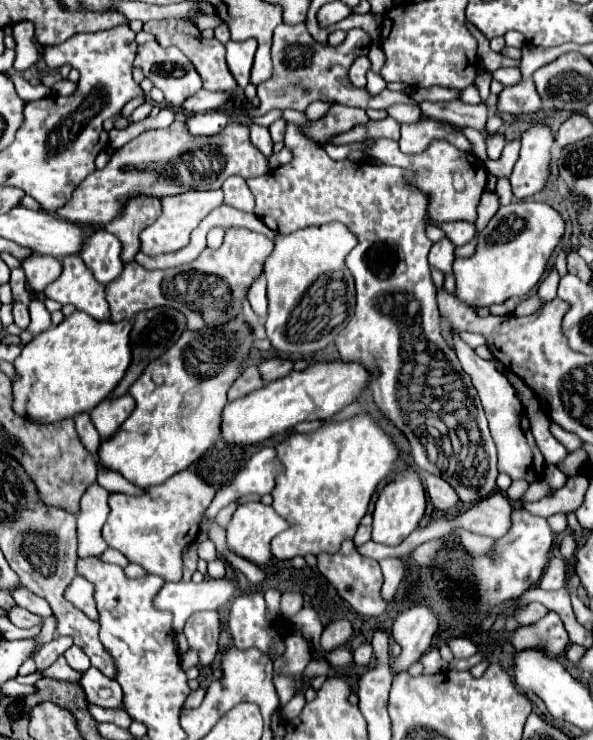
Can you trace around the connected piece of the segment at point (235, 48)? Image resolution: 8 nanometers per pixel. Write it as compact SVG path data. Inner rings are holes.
M228 41L226 43L226 63L236 83L244 89L250 83L250 69L256 53L256 41Z

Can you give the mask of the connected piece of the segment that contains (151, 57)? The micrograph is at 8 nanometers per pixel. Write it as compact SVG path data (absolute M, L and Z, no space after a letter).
M156 41L144 43L138 47L134 67L140 67L174 107L202 89L202 79L194 65L176 47L164 49Z

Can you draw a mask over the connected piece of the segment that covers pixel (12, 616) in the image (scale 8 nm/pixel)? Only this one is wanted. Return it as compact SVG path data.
M14 605L12 609L8 609L6 613L8 613L8 619L10 619L16 627L20 627L20 629L28 629L28 627L40 623L40 617L38 617L38 615L32 615L30 611L26 611L26 609L18 607L18 605Z

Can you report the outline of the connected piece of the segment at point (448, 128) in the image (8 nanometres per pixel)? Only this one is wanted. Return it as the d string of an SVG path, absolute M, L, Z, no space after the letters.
M422 119L416 125L402 125L402 137L400 137L400 151L404 153L420 153L428 149L428 143L432 139L444 139L452 145L456 145L460 151L474 153L472 143L462 135L458 127L452 127L450 123L440 123L434 119Z

